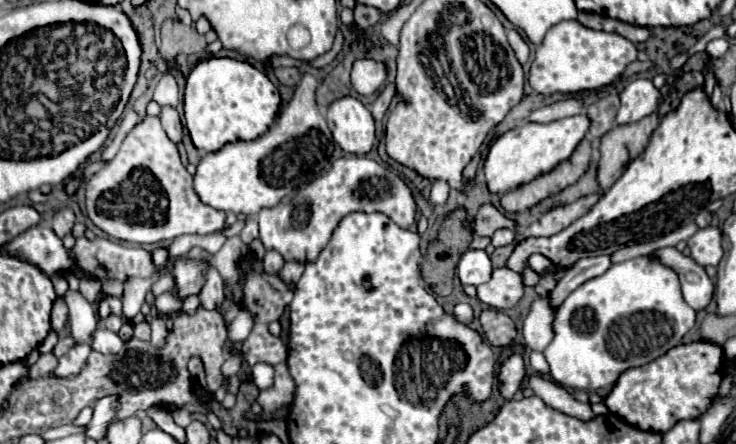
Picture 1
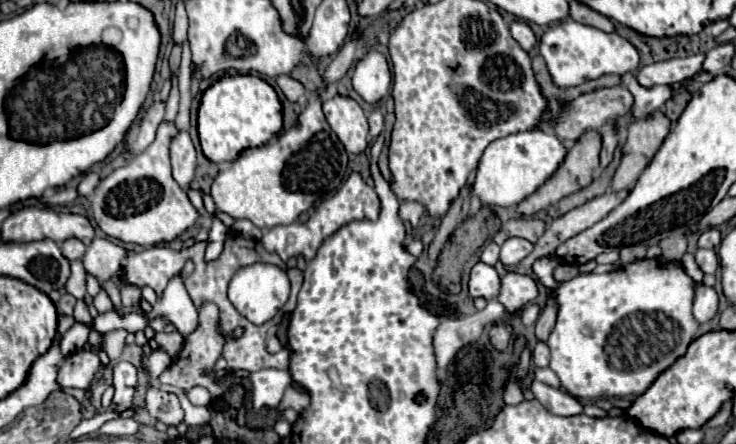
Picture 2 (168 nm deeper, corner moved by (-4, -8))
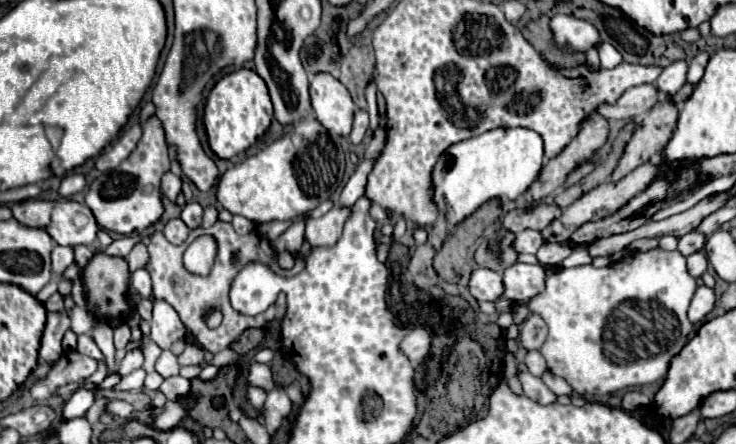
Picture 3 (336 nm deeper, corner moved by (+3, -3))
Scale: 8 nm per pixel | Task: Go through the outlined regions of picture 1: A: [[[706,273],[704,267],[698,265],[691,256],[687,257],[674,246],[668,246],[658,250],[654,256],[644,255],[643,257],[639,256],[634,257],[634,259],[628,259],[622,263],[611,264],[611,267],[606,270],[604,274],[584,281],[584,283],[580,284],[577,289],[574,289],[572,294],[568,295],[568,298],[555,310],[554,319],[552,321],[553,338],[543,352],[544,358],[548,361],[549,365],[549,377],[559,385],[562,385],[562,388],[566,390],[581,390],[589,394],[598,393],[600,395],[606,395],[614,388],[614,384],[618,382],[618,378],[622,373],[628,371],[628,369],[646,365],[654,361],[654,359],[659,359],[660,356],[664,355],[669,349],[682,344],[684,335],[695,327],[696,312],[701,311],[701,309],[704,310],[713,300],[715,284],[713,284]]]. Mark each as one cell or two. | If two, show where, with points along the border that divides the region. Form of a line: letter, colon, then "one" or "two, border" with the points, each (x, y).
A: two, border (654, 256), (676, 273), (683, 299), (697, 311)

